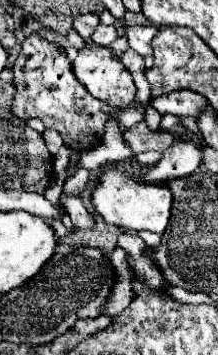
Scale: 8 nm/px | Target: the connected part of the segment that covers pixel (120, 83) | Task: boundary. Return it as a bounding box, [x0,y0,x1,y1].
[73,42,137,108]

